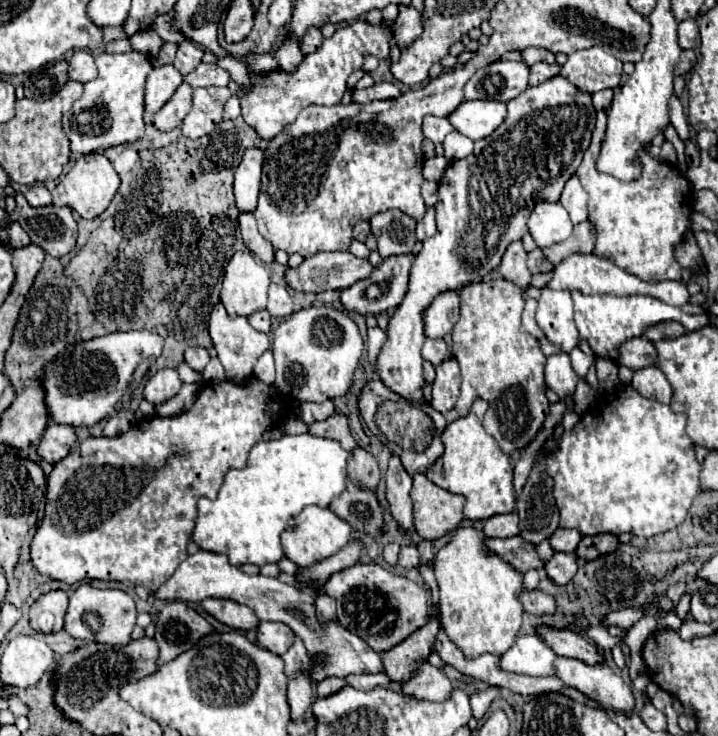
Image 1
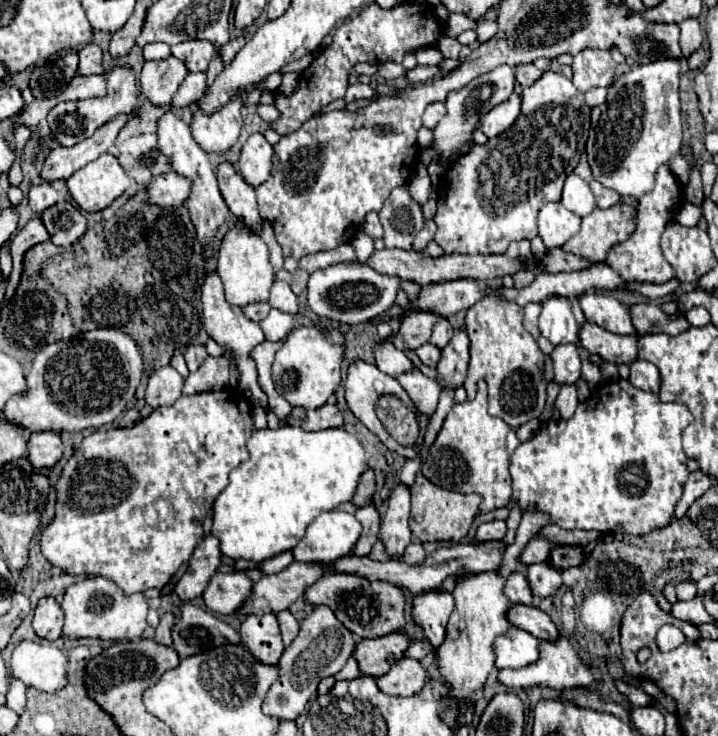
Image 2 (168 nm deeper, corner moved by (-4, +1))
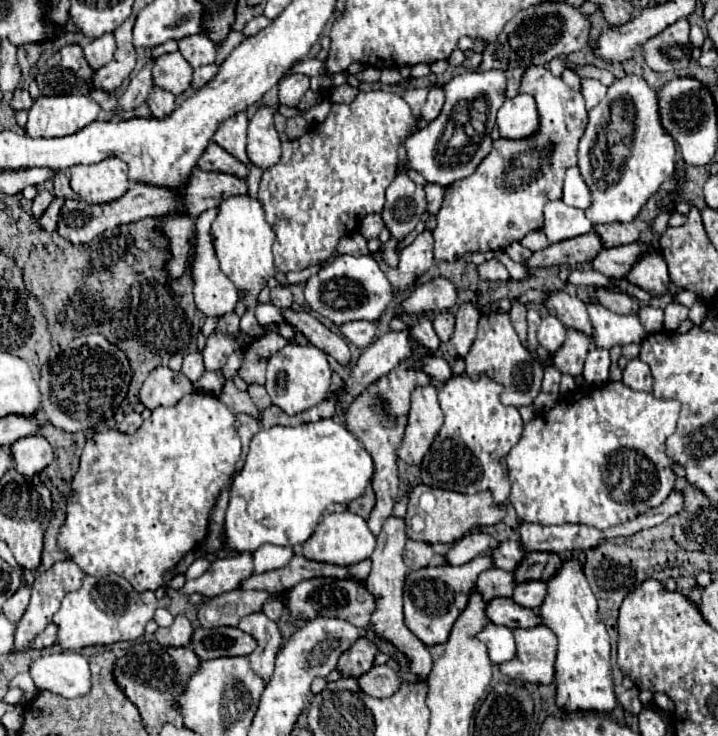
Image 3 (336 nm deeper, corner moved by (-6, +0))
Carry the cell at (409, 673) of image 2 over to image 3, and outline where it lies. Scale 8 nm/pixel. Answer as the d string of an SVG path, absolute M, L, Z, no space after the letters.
M382 664L382 666L372 666L366 674L362 674L358 678L358 686L368 696L388 698L400 688L400 678L398 678L396 670Z

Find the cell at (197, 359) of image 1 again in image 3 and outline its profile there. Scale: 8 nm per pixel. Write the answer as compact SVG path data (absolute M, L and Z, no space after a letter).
M192 352L188 356L184 356L184 364L182 364L182 374L186 374L186 378L190 382L196 382L204 372L204 362L202 362L202 354L200 352Z

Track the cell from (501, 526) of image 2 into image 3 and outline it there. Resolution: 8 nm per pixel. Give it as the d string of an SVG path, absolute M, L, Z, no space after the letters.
M472 532L456 540L450 550L444 554L444 562L450 566L460 566L474 560L480 554L486 554L492 546L492 538L484 532Z

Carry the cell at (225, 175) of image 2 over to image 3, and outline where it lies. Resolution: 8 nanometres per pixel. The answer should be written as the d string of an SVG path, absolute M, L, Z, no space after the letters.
M210 142L210 146L204 150L202 158L198 160L198 166L202 170L222 170L226 174L236 174L240 178L248 176L246 164L238 162L234 156L230 156L224 148L220 148L216 142Z

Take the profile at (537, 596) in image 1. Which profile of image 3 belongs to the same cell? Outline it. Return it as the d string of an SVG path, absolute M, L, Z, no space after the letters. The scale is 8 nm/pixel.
M488 568L484 570L478 580L476 580L476 590L482 594L482 598L488 602L496 596L512 596L514 590L514 578L510 572L500 570L500 568Z

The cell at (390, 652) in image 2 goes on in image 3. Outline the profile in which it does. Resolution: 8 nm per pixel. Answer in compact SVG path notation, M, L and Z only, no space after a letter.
M360 638L354 642L354 646L350 646L350 650L346 650L346 654L342 654L342 658L338 658L336 668L344 678L350 678L350 676L358 678L372 668L374 654L376 654L374 642Z

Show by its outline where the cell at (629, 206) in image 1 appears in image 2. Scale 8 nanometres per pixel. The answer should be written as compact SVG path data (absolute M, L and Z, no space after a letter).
M586 157L580 159L580 163L578 163L578 167L574 169L574 173L576 173L578 177L582 177L582 179L590 185L590 189L592 189L592 193L594 193L594 197L596 197L596 205L598 205L600 209L608 209L608 207L612 207L612 205L624 205L624 203L636 207L636 229L634 229L634 233L632 233L632 237L628 237L626 241L614 245L614 247L608 251L608 255L606 255L606 263L608 263L610 267L614 267L626 281L638 281L638 283L666 283L666 281L670 281L670 279L674 277L674 269L668 265L668 261L666 261L664 255L662 255L660 237L662 237L666 225L668 225L670 221L674 221L674 217L676 217L678 211L680 211L682 187L680 187L680 183L676 181L674 173L668 169L668 165L662 165L662 167L658 169L654 189L652 189L650 193L642 195L640 199L636 199L636 197L620 197L620 193L616 193L614 189L608 189L608 187L600 185L600 181L596 181L596 179L592 177L592 169L588 169L588 159L586 159Z

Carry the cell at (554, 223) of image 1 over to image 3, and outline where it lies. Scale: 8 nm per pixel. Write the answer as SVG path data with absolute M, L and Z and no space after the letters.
M552 200L544 208L544 234L552 242L562 242L592 230L592 222L584 216L584 210L566 206L562 200Z

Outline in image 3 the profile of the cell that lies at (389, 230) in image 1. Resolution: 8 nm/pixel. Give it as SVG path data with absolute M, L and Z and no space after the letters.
M406 172L398 174L396 180L386 188L386 204L382 218L394 238L406 238L422 220L426 212L424 186L416 186Z

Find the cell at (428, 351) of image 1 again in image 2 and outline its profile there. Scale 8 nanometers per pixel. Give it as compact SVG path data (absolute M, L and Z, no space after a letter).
M440 319L432 331L432 337L430 337L430 343L436 345L438 349L444 349L448 345L448 341L452 339L452 325L448 323L448 319Z

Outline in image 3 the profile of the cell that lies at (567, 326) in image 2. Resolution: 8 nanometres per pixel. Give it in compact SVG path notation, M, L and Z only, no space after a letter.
M546 316L538 328L538 342L544 346L550 354L554 354L566 338L566 328L556 316Z

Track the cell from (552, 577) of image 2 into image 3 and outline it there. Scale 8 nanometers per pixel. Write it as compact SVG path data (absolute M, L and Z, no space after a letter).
M524 582L524 584L518 584L514 588L514 594L512 594L512 600L518 602L520 606L524 608L538 608L542 602L544 602L544 596L546 596L546 584L544 582Z

